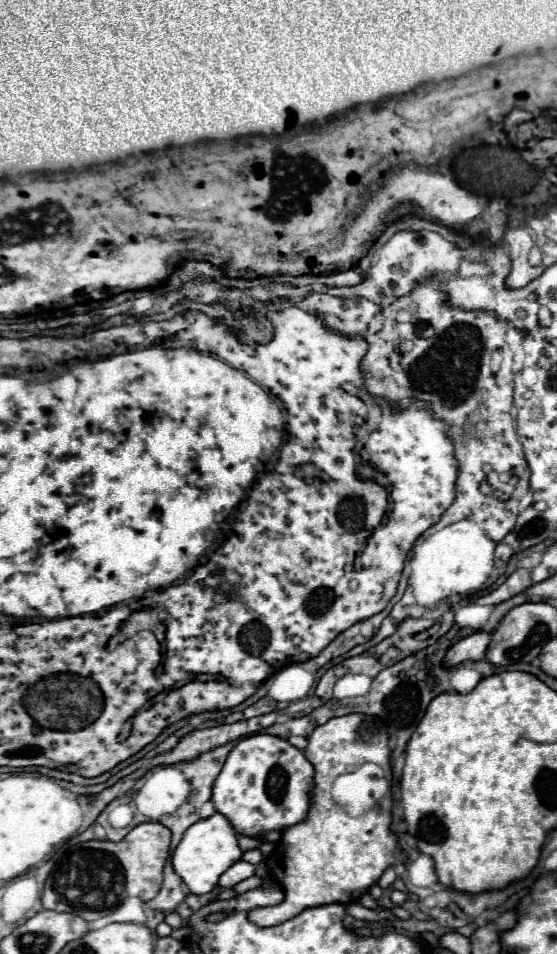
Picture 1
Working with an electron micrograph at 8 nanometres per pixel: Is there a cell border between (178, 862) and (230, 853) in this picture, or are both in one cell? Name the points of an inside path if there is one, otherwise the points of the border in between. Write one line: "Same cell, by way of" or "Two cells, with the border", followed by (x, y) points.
Same cell, by way of (204, 863)

